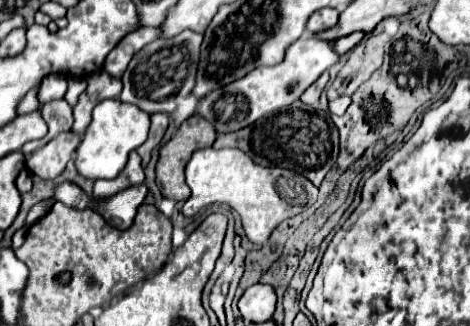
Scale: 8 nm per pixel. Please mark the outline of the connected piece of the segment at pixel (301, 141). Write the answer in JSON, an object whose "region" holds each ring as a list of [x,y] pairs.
{"region":[[[323,74],[317,82],[313,82],[303,92],[301,100],[305,104],[301,100],[297,100],[291,106],[287,106],[283,112],[279,112],[271,118],[261,118],[255,124],[239,130],[239,132],[219,134],[213,148],[239,148],[261,166],[279,166],[279,168],[287,168],[287,170],[305,174],[307,180],[311,180],[315,186],[319,186],[339,156],[339,134],[337,134],[337,126],[333,124],[329,112],[321,114],[307,104],[313,104],[321,96],[327,80],[329,80],[329,74]]]}

